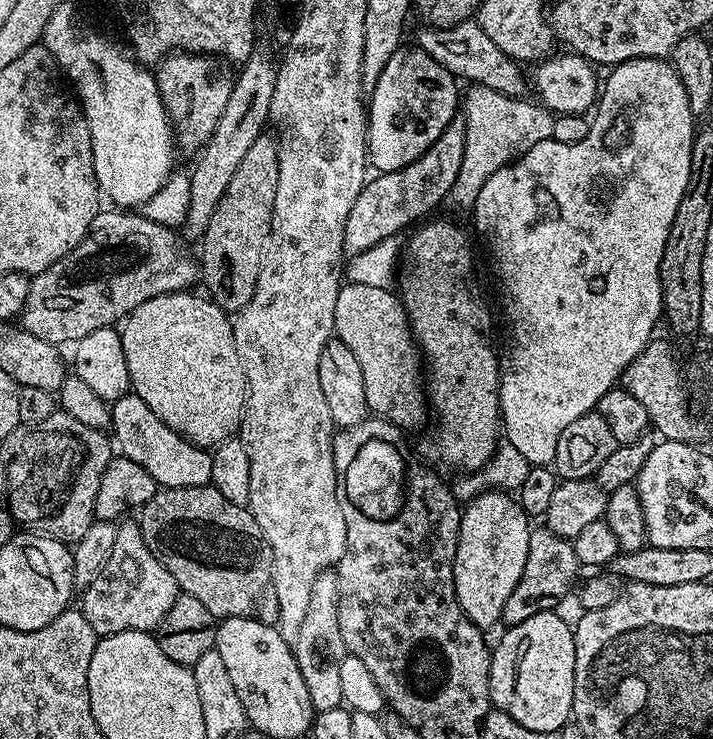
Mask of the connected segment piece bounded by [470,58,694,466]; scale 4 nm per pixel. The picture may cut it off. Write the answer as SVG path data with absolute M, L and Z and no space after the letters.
M642 58L615 65L609 72L612 73L605 84L603 81L602 91L594 108L596 117L591 117L588 133L586 138L582 138L582 142L567 144L554 139L538 142L530 150L517 156L511 164L502 166L502 170L494 170L494 174L486 178L486 186L478 190L476 203L470 209L470 215L476 219L477 230L484 235L484 240L496 259L496 276L504 287L504 308L513 320L512 349L503 353L500 366L502 436L531 466L548 466L555 461L558 438L562 430L566 430L566 426L570 426L574 418L582 418L582 414L593 411L599 405L600 399L610 389L617 387L626 366L630 366L630 362L634 362L634 358L642 354L648 341L653 339L655 332L652 331L655 330L656 323L661 323L664 310L660 281L662 254L666 250L670 226L674 226L674 214L678 214L678 204L682 202L690 182L694 117L690 102L686 98L686 90L675 68L664 58Z

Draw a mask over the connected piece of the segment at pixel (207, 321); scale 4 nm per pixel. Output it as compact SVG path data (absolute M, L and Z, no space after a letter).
M195 291L167 292L142 302L128 313L119 329L126 366L130 370L131 391L135 392L170 430L184 436L205 450L215 449L223 440L239 433L244 418L246 385L242 362L234 346L233 321L229 313L218 307L207 295L195 296Z

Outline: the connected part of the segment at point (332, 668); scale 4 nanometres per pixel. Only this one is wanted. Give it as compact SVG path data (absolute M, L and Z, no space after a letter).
M329 570L318 574L310 590L310 606L306 609L306 619L303 620L298 630L298 638L294 642L298 670L302 670L302 678L306 682L306 691L310 694L313 713L334 710L344 704L339 677L346 649L342 642L342 626L338 626L339 597L335 571Z

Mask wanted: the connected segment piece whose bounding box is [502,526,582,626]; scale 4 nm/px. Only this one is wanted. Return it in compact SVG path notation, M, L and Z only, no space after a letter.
M546 526L532 528L530 546L526 554L526 570L522 570L522 578L518 578L518 586L506 598L504 615L505 625L511 626L518 622L526 622L526 618L534 618L539 612L551 612L556 603L568 592L568 587L576 578L576 571L581 571L580 559L574 554L572 540L554 534Z

